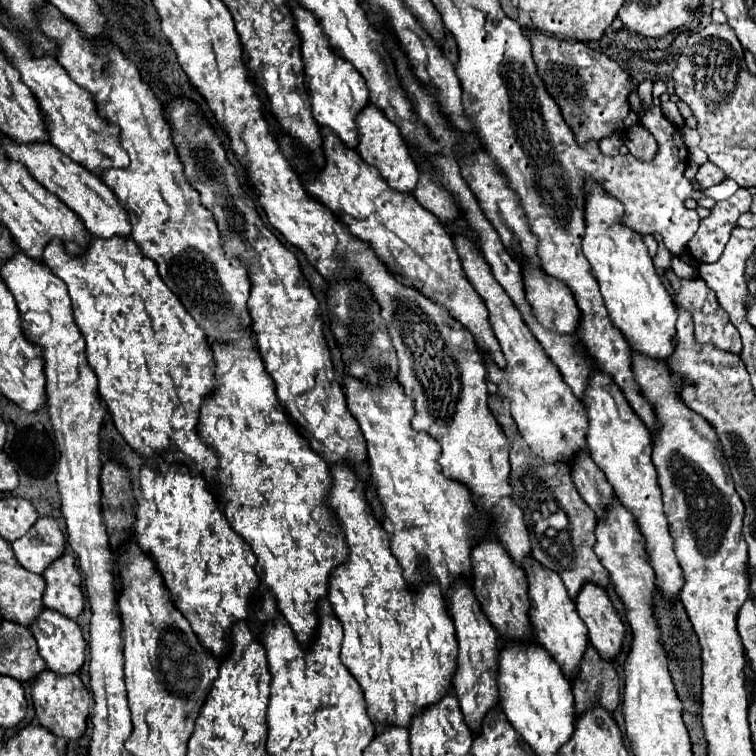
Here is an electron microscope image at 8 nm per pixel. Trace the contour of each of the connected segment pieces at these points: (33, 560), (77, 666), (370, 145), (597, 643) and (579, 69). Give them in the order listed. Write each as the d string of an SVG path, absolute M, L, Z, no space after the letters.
M38 518L28 536L12 542L16 560L30 572L42 574L54 560L64 554L66 538L54 518Z
M44 608L44 612L30 626L30 630L38 642L38 652L46 660L48 670L60 676L78 674L82 670L86 662L86 640L80 626L74 620L68 620L66 616L60 616L60 612L48 612L48 608Z
M368 104L364 108L364 112L358 116L358 132L360 132L360 142L358 142L358 154L366 164L372 164L380 176L384 176L384 180L388 182L388 186L396 192L404 192L404 194L412 194L416 180L418 180L418 168L410 156L410 150L406 146L406 142L402 140L398 128L394 124L390 124L390 120L384 118L384 114Z
M586 584L576 598L576 608L580 618L588 626L588 636L596 652L604 660L616 660L622 650L626 626L614 604L606 596L604 588L596 588L596 584Z
M528 32L526 36L532 42L538 74L544 80L550 96L558 102L566 124L574 130L576 142L584 144L590 140L602 140L614 130L624 130L622 122L630 112L628 92L636 88L636 84L628 80L622 66L618 66L606 54L594 52L582 42L558 40L540 32Z

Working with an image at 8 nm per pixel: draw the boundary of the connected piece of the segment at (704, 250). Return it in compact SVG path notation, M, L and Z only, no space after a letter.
M738 190L728 200L716 202L716 206L710 210L710 216L700 220L698 232L686 244L686 254L690 254L698 262L716 262L724 252L730 232L736 228L738 216L748 212L750 204L752 194L748 190Z

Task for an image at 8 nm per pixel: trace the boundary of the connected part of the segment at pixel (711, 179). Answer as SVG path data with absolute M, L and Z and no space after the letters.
M706 162L706 164L700 166L700 170L698 170L698 174L696 174L696 180L698 180L704 188L710 188L710 186L720 184L722 180L726 180L726 174L724 174L724 170L720 170L716 164Z

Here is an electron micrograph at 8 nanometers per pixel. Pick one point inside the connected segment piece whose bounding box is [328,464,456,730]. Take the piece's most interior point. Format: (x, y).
(400, 646)

